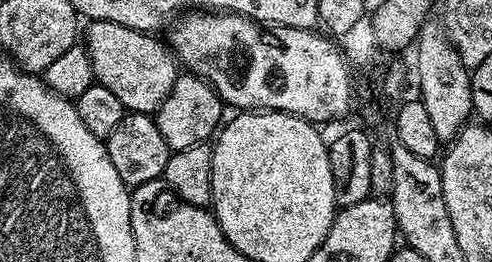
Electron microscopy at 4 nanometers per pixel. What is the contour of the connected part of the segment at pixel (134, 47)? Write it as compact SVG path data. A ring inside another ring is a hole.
M91 20L85 25L84 47L88 58L92 58L94 79L97 83L108 86L108 90L120 98L127 112L157 113L158 107L164 98L168 98L172 86L178 80L178 58L158 38L157 35L132 30L107 20Z

